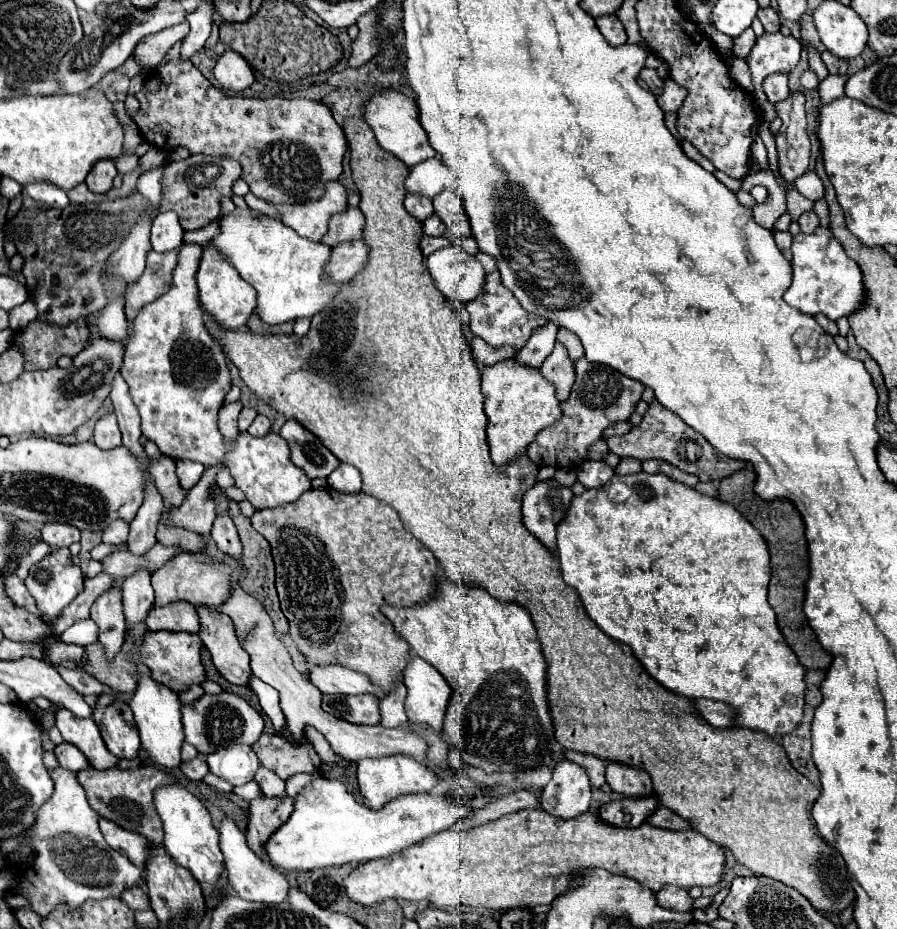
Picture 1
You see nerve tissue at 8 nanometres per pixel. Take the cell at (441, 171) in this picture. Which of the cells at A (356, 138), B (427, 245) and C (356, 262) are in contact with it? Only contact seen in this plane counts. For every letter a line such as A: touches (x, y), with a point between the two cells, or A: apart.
A: touches (404, 181)
B: apart
C: apart

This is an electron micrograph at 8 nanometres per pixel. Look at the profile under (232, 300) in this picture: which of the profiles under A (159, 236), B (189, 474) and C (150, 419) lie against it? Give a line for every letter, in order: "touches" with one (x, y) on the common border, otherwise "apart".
A: apart
B: apart
C: touches (197, 284)

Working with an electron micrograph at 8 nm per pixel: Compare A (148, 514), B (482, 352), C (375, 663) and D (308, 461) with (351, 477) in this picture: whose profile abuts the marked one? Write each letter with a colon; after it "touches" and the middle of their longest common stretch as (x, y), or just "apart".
A: apart
B: apart
C: touches (342, 491)
D: touches (333, 470)

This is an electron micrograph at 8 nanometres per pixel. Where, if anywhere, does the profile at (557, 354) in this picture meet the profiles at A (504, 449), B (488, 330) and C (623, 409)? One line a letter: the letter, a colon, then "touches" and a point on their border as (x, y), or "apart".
A: touches (551, 383)
B: apart
C: touches (573, 382)

